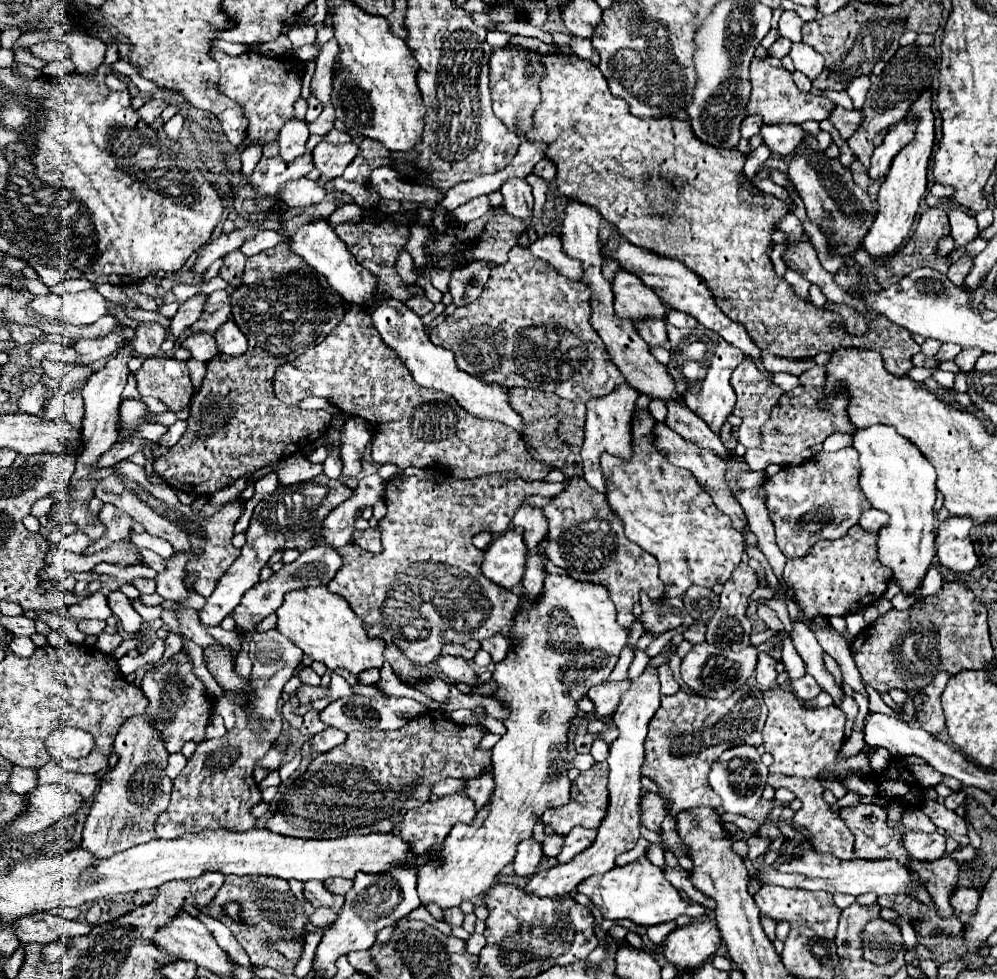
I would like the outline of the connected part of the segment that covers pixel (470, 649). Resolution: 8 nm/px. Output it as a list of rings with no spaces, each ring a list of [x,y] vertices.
[[[470,640],[466,644],[446,644],[446,648],[442,648],[438,656],[462,656],[464,660],[472,660],[478,648],[480,648],[478,640]]]

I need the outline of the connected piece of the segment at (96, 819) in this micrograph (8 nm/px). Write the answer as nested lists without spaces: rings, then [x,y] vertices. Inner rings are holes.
[[[142,714],[126,720],[114,740],[114,750],[120,754],[120,760],[114,770],[104,776],[82,832],[80,848],[92,852],[94,858],[110,858],[120,850],[156,838],[154,822],[170,804],[172,780],[164,772],[170,754],[154,726],[154,718]]]

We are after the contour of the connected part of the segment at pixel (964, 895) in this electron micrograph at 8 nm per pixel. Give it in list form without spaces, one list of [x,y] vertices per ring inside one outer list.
[[[956,888],[950,904],[956,914],[974,914],[974,908],[978,908],[978,896],[980,892],[976,888]]]

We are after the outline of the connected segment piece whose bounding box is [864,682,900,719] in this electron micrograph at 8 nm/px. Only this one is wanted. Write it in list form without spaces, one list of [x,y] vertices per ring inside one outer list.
[[[864,682],[864,686],[866,688],[866,691],[868,693],[868,708],[869,710],[875,712],[875,713],[881,713],[885,714],[890,717],[894,717],[896,719],[900,719],[900,715],[891,707],[887,706],[882,699],[880,698],[880,695],[870,686],[869,684],[866,684]]]

